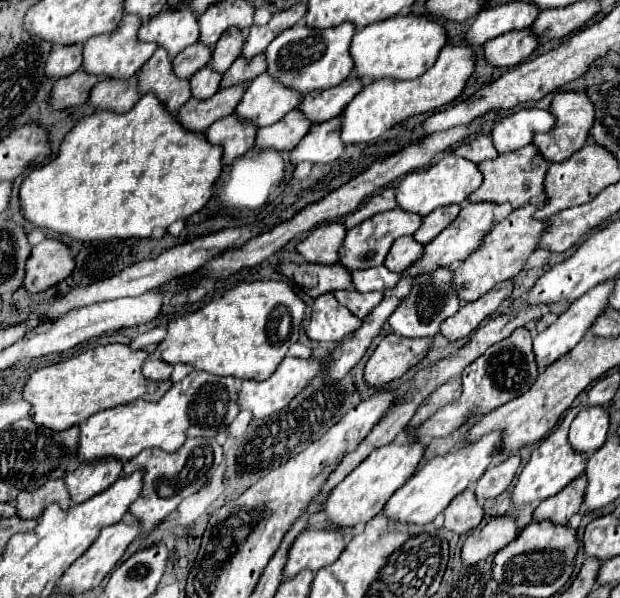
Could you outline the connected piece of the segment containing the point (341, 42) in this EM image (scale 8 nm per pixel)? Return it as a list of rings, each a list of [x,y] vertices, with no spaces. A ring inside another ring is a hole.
[[[304,23],[290,27],[270,43],[266,49],[268,73],[300,93],[310,93],[314,89],[330,89],[344,81],[352,69],[354,59],[350,55],[350,41],[356,29],[352,23],[342,23],[332,29],[310,29]]]

